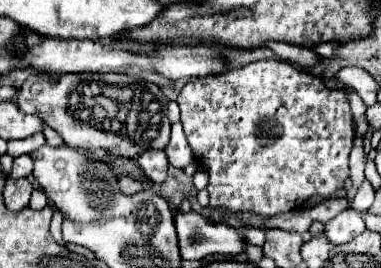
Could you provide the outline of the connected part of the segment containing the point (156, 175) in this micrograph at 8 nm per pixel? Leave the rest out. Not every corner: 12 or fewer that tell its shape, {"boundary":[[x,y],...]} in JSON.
{"boundary":[[147,149],[137,157],[145,175],[161,185],[167,177],[163,149]]}

